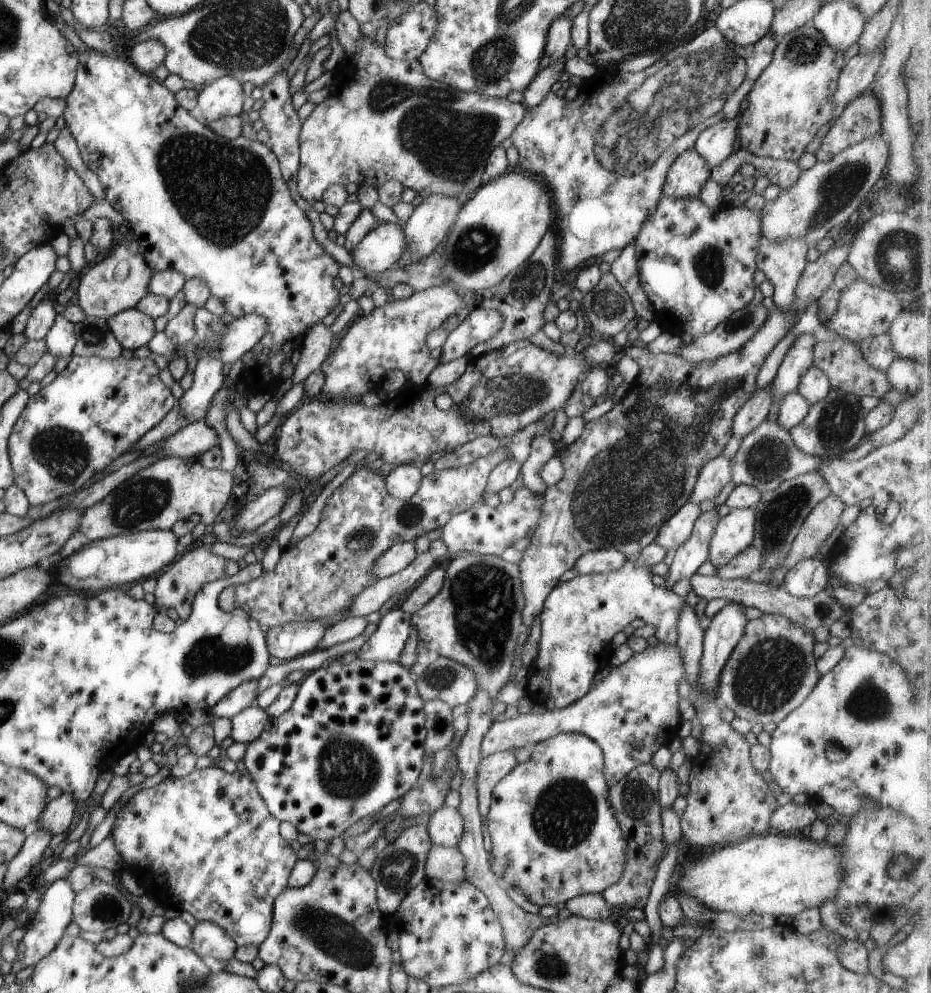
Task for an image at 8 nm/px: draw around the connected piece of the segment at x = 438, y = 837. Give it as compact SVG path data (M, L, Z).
M443 804L430 814L426 827L431 844L455 847L462 833L462 816L457 809Z

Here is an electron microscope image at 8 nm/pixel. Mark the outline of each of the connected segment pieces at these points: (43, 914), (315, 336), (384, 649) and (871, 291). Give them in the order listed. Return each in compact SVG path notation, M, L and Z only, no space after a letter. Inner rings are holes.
M55 879L52 883L45 886L43 889L43 897L39 908L31 916L28 924L25 927L27 932L16 946L16 959L24 966L35 964L45 953L48 953L63 936L64 928L72 920L72 902L77 894L69 886L65 879Z
M321 321L306 330L298 350L299 358L290 376L292 384L302 382L310 372L319 369L319 365L333 350L333 338L335 337L337 335L331 334Z
M391 608L379 619L376 630L358 650L361 660L398 662L410 628L410 614Z
M857 277L838 292L836 311L824 324L827 331L849 341L880 335L886 332L891 321L903 308L897 297L881 287Z

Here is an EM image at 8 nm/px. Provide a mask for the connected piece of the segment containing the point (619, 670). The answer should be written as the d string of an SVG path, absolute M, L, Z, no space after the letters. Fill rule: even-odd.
M657 641L654 646L647 645L641 652L632 653L632 655L623 664L620 664L619 666L616 667L611 667L606 677L595 682L587 689L587 692L585 692L583 696L580 696L573 702L566 704L564 707L546 710L541 712L541 714L527 713L524 715L517 715L517 717L513 719L504 719L501 722L492 721L491 726L489 726L487 732L485 732L485 734L483 735L480 744L480 751L482 757L487 756L492 752L513 750L521 746L531 746L536 742L545 740L546 738L549 738L550 736L553 736L554 734L560 732L567 731L567 732L581 733L584 734L585 736L588 736L590 739L593 739L594 742L598 744L598 747L602 750L603 778L605 779L606 787L607 788L612 787L616 782L619 782L619 780L621 780L625 775L627 775L632 768L635 768L636 766L639 766L640 764L643 763L649 763L651 756L653 756L653 752L655 752L657 748L659 748L661 745L667 745L673 738L680 735L681 719L679 716L679 711L677 710L677 699L678 699L677 682L679 682L681 678L685 680L684 666L682 665L681 653L680 650L677 648L676 643L666 645L661 641Z

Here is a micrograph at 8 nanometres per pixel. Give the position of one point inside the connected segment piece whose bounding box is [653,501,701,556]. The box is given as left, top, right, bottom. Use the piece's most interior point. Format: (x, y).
(676, 529)

